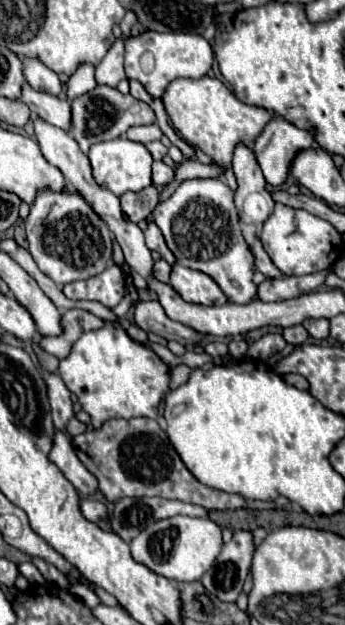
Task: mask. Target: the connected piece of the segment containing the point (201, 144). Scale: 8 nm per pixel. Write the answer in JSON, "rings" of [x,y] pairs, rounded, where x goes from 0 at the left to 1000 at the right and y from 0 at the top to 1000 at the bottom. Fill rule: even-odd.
{"rings":[[[583,123],[583,126],[507,126],[484,136],[472,155],[472,171],[513,206],[513,213],[554,229],[559,235],[583,238],[606,251],[617,251],[623,261],[652,267],[652,286],[658,296],[681,306],[687,290],[670,274],[670,251],[675,238],[693,226],[716,226],[716,232],[733,232],[739,219],[762,210],[762,200],[786,190],[786,181],[762,171],[745,168],[716,168],[693,162],[664,139],[652,139],[635,126],[623,123]]]}

